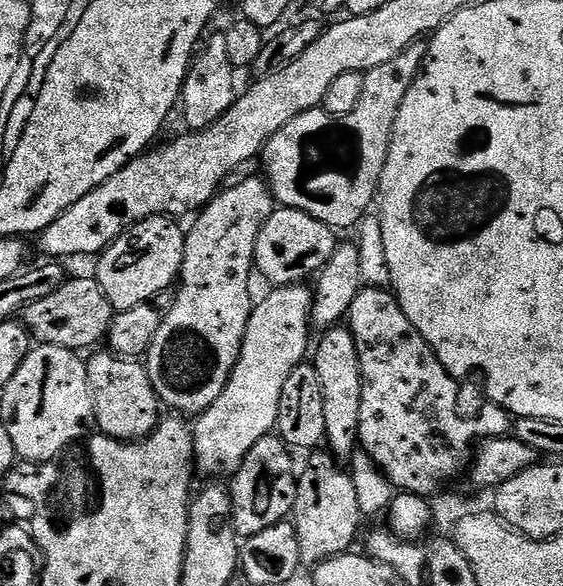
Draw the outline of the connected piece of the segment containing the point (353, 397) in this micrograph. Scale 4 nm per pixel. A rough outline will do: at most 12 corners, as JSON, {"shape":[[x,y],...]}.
{"shape":[[348,326],[326,330],[311,363],[323,385],[325,443],[359,447],[359,349]]}

